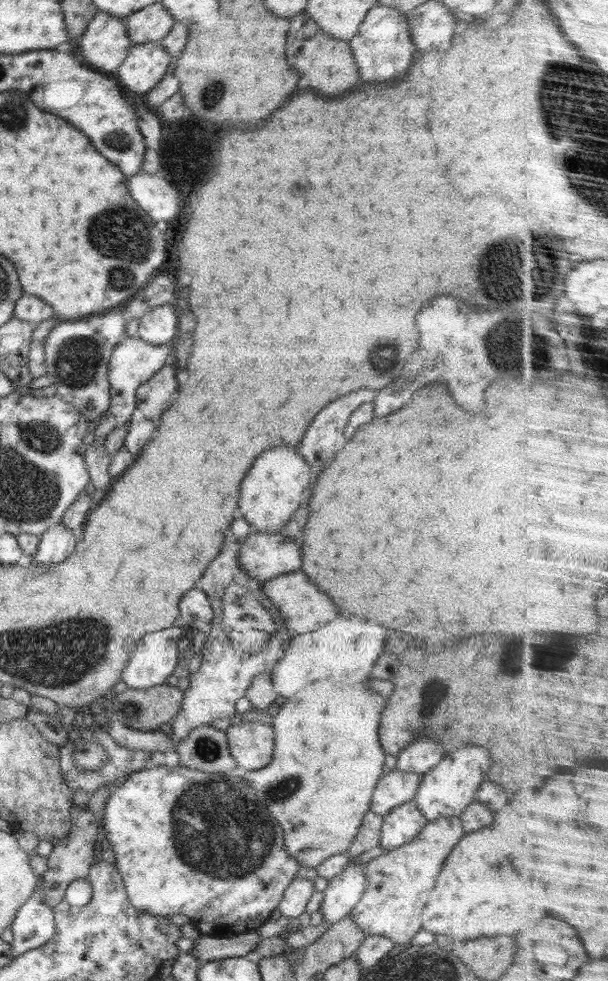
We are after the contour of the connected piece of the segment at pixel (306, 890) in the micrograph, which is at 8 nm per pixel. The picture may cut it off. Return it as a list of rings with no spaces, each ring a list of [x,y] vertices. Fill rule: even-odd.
[[[294,877],[278,904],[281,914],[292,919],[298,918],[306,911],[306,906],[314,892],[314,880]]]

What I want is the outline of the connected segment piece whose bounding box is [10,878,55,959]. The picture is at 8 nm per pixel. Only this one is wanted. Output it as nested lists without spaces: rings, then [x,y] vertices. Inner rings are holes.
[[[41,878],[30,898],[18,909],[11,927],[14,933],[10,943],[12,959],[28,950],[40,949],[54,935],[54,911],[44,903],[44,881]]]

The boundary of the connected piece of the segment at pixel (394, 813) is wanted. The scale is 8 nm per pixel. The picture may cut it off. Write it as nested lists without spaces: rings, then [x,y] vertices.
[[[414,799],[396,806],[384,815],[379,844],[386,851],[398,848],[410,842],[427,822]]]

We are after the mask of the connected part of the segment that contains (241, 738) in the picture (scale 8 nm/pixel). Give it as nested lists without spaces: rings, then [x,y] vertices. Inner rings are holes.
[[[248,717],[239,726],[226,730],[228,749],[238,763],[238,771],[260,770],[272,762],[274,729],[270,724]]]

